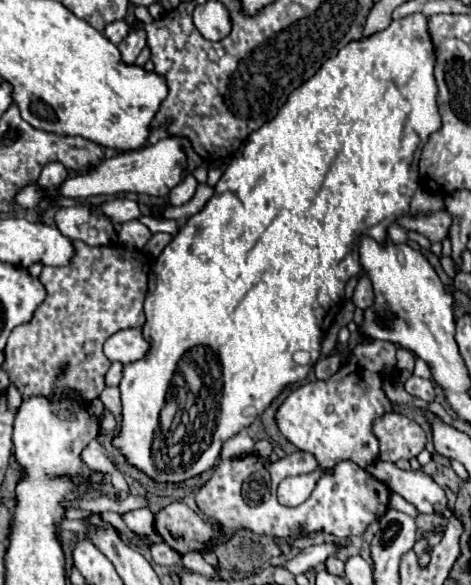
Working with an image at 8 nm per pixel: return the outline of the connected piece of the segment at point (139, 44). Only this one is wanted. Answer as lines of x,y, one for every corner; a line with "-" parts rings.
132,29
128,37
118,45
124,65
132,65
144,47
146,47
146,33
140,29

